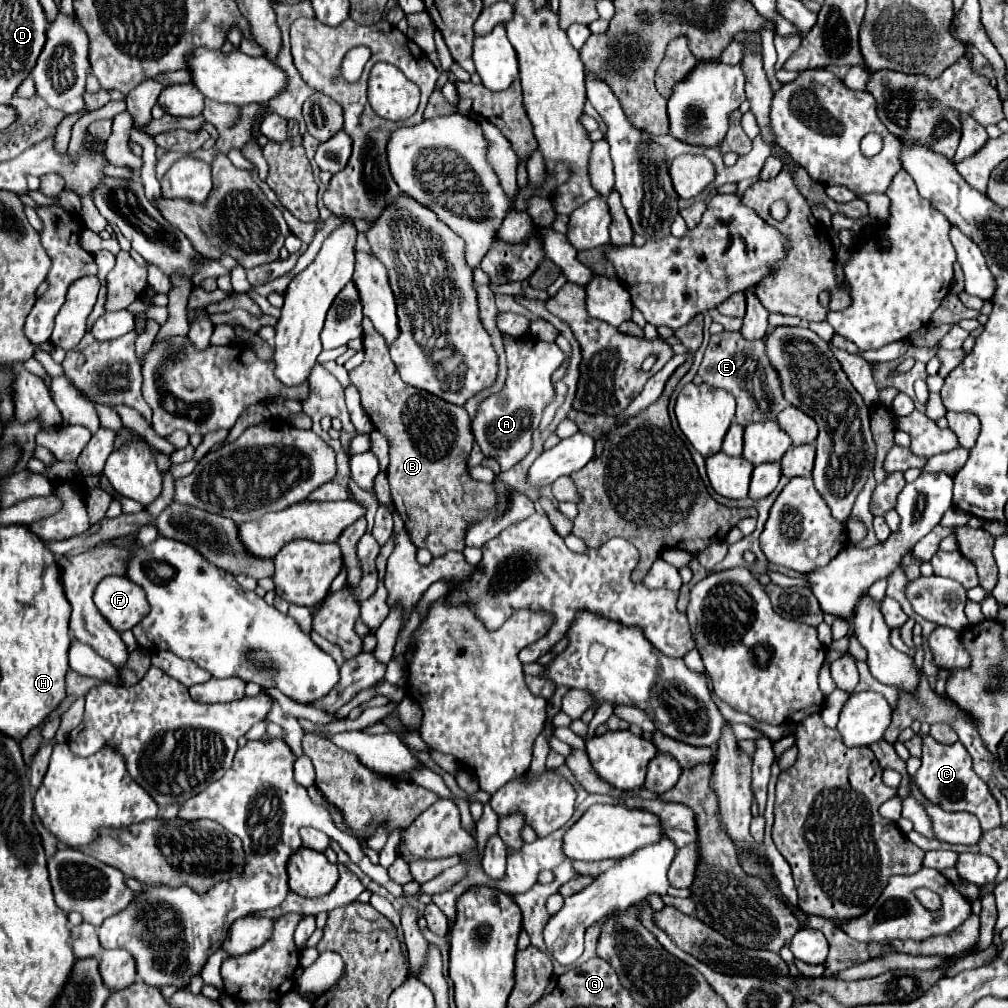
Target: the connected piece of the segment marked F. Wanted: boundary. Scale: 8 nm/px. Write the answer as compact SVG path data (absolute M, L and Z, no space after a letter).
M105 576L99 582L93 600L107 622L119 632L131 630L149 612L143 588L127 576Z

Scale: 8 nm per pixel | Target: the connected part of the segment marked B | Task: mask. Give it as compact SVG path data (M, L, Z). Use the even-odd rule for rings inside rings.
M363 318L363 350L363 364L353 368L349 378L361 394L361 406L373 426L389 438L391 462L387 478L405 530L417 548L427 548L433 556L443 556L449 550L463 552L467 524L483 518L497 500L491 484L477 482L469 476L467 458L473 448L469 414L463 406L407 386L389 358L389 346L385 346L385 340L375 332L369 318ZM405 412L407 428L403 422Z

